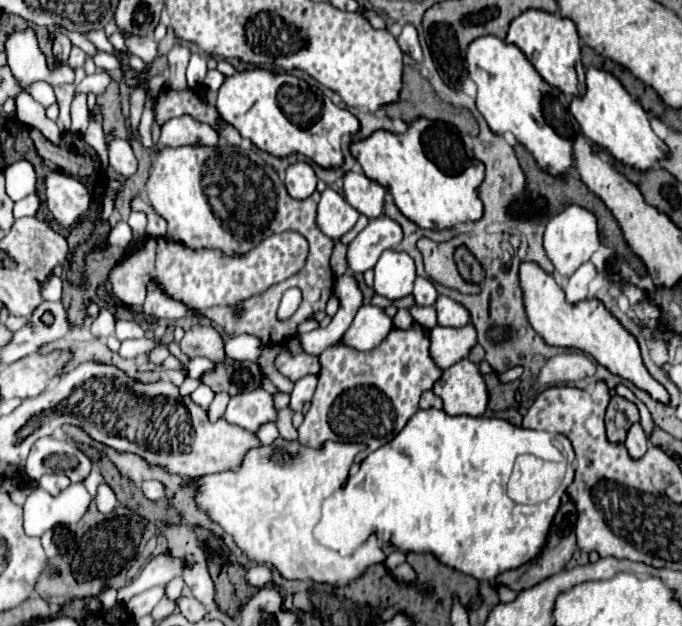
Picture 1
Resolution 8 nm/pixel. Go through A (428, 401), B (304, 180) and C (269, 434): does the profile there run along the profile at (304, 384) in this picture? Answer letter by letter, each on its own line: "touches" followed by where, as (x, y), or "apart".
A: apart
B: apart
C: apart

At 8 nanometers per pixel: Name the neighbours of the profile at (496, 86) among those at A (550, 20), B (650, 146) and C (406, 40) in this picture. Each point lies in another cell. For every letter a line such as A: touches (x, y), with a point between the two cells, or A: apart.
A: touches (536, 69)
B: touches (569, 110)
C: apart

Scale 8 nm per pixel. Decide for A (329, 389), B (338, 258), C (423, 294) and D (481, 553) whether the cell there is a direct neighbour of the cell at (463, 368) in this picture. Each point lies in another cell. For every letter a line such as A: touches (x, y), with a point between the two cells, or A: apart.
A: touches (436, 380)
B: apart
C: apart
D: touches (461, 414)

